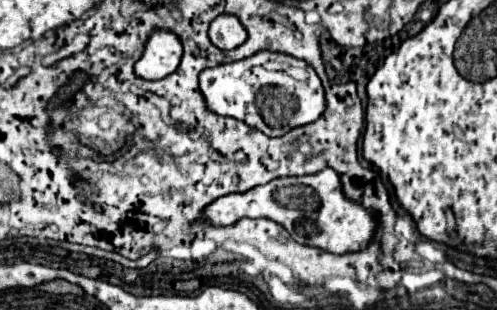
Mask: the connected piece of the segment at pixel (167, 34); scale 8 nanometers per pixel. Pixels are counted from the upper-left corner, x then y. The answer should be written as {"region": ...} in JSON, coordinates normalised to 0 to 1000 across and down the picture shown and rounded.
{"region":[[[306,97],[294,129],[290,174],[274,200],[270,226],[282,252],[294,258],[326,258],[346,239],[366,187],[366,135],[346,97]]]}

